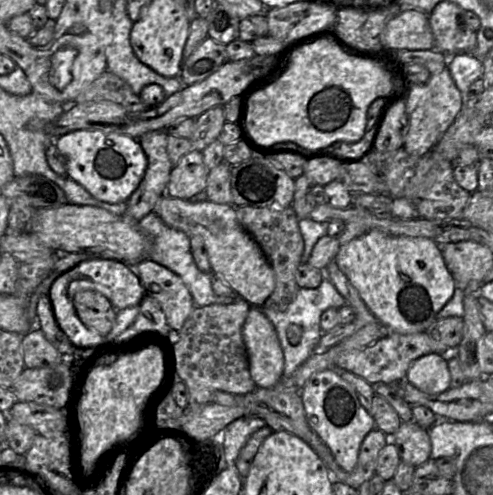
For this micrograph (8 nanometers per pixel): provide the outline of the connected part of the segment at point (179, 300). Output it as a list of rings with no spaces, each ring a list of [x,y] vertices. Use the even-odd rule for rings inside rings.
[[[150,259],[139,263],[137,270],[146,294],[159,303],[167,324],[179,331],[195,307],[183,280],[172,270]]]

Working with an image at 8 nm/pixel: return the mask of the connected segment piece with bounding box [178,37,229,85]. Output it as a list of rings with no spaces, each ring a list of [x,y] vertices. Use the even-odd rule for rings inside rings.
[[[207,37],[183,61],[178,77],[184,85],[200,82],[228,61],[226,45]]]

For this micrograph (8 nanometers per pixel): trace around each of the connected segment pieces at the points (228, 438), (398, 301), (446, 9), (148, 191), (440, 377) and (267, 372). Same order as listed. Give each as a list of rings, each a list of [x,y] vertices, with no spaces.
[[[241,417],[230,423],[219,437],[223,447],[224,458],[228,466],[234,466],[240,450],[254,432],[266,426],[263,419],[259,417]]]
[[[370,230],[342,245],[334,262],[378,321],[395,333],[425,332],[457,288],[441,246],[425,237],[392,236]]]
[[[441,1],[428,14],[435,49],[446,55],[470,53],[477,44],[477,34],[464,22],[464,12],[456,3]]]
[[[165,130],[145,133],[137,140],[146,155],[147,168],[140,184],[127,200],[127,211],[123,216],[139,223],[165,195],[173,165],[166,150]]]
[[[430,353],[414,360],[406,381],[428,394],[440,394],[450,388],[451,376],[445,356]]]
[[[251,305],[242,337],[257,388],[274,387],[283,376],[284,354],[273,324],[260,307]]]

